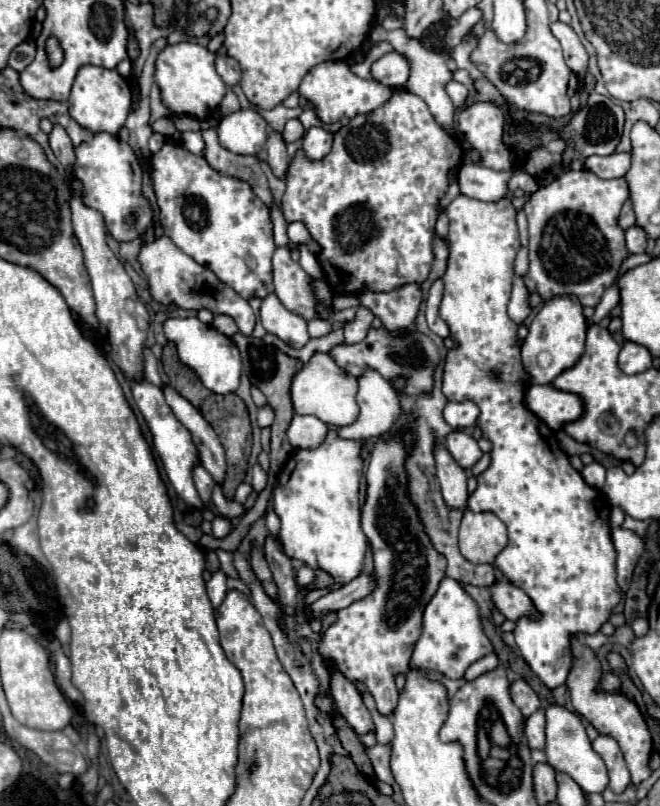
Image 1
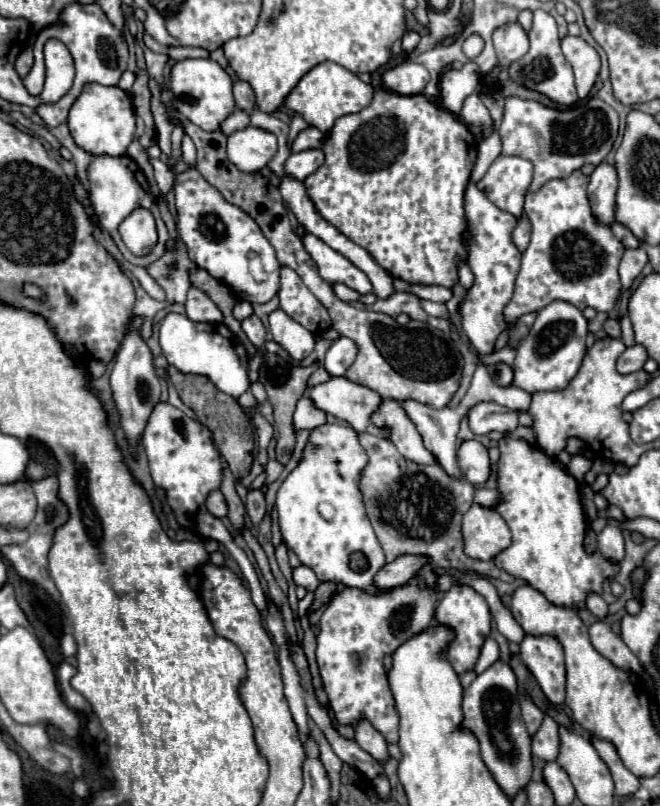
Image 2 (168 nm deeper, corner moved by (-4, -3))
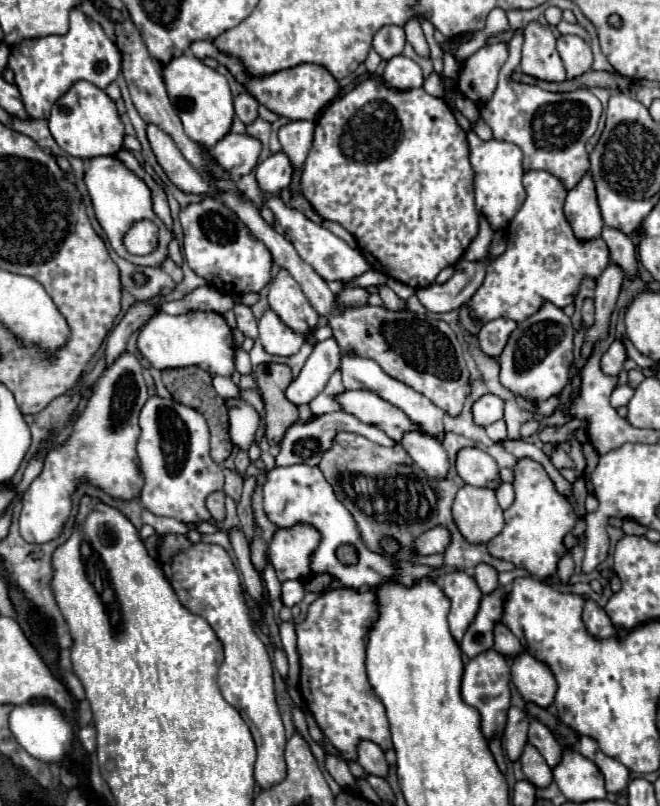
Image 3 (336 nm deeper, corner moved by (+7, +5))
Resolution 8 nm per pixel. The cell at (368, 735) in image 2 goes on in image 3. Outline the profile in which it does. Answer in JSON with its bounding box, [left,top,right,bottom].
[358,739,388,777]

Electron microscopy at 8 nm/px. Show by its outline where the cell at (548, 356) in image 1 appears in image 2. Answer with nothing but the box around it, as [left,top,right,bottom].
[513,301,587,393]

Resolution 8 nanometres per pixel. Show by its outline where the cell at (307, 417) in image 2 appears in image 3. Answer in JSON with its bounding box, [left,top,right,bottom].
[286,337,342,405]

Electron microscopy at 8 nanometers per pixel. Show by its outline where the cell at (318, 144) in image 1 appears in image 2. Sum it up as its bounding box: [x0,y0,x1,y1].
[285,149,323,181]

